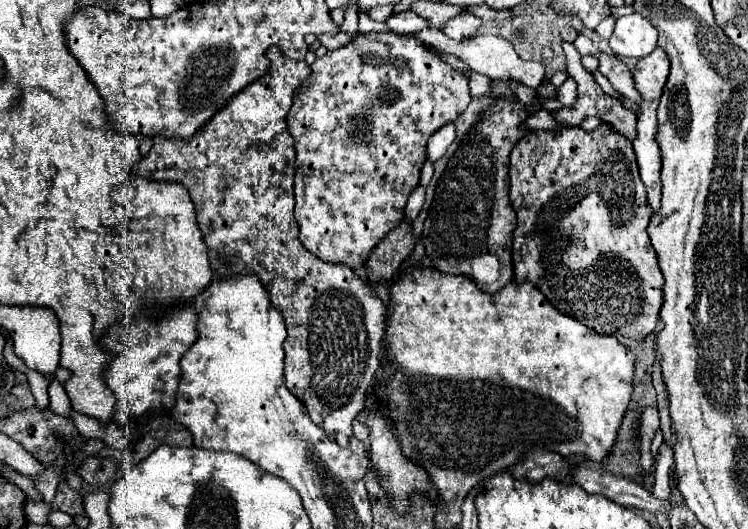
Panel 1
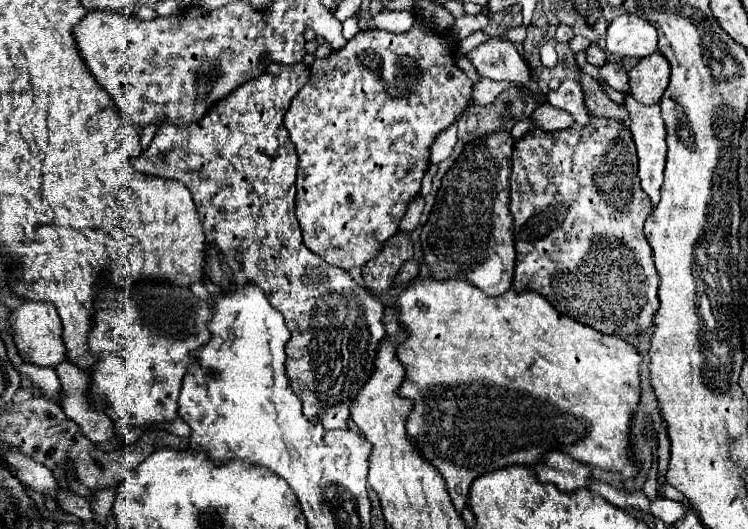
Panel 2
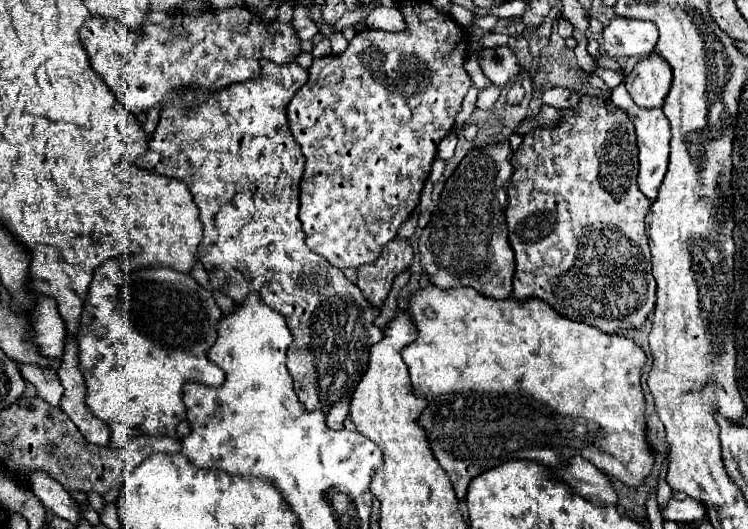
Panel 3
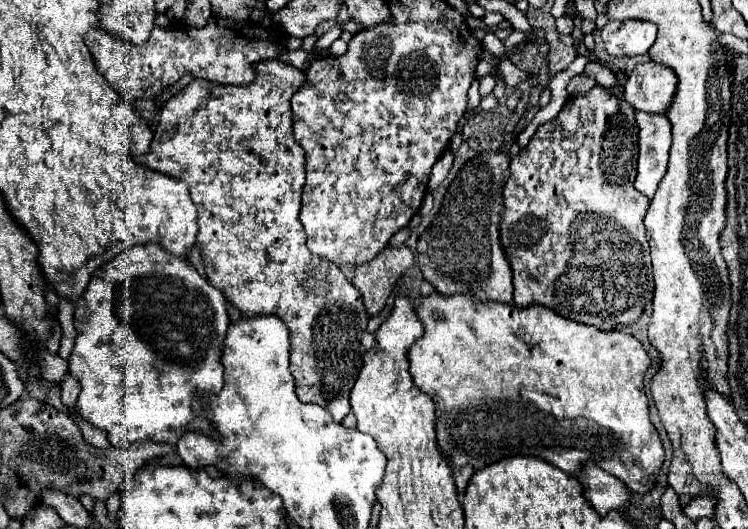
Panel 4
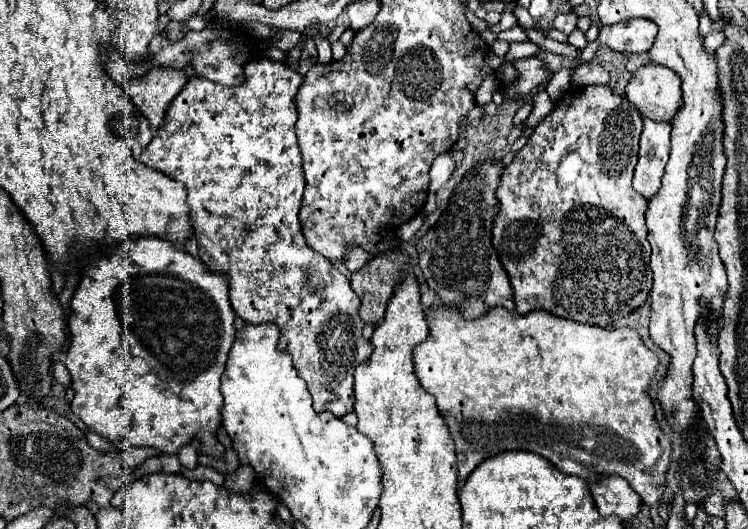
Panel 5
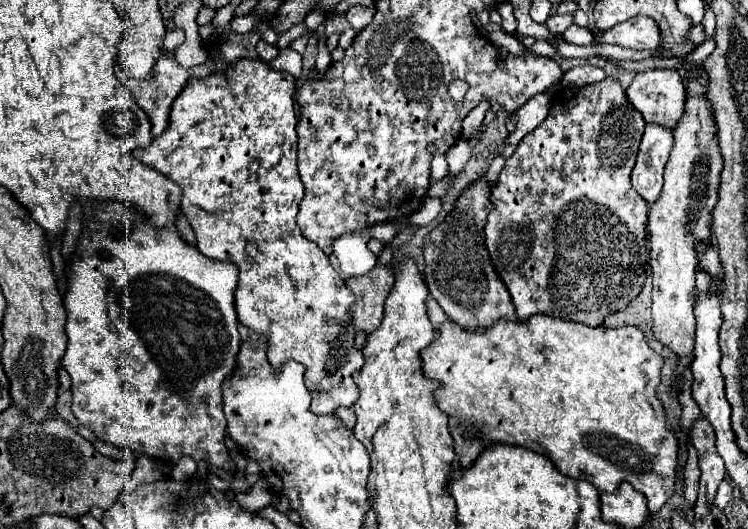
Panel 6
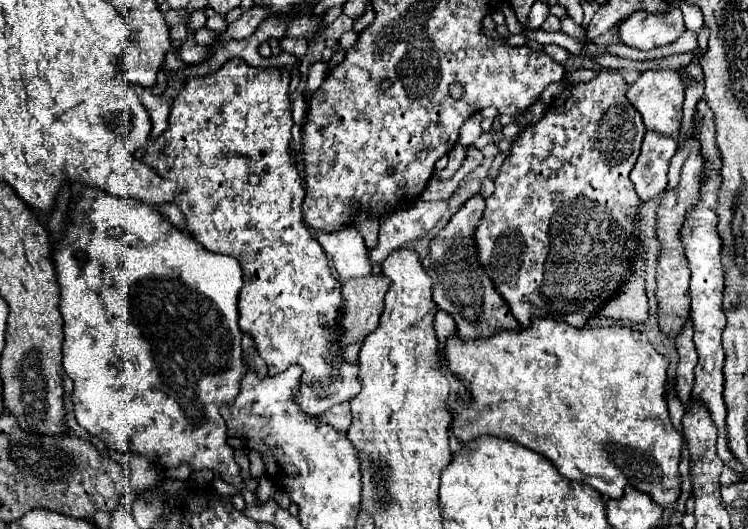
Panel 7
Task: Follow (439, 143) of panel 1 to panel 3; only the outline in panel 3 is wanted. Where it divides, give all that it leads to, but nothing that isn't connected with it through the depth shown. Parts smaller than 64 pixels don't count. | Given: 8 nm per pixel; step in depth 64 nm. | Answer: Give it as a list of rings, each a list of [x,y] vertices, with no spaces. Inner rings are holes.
[[[450,132],[450,136],[444,136],[444,140],[440,140],[440,148],[436,150],[436,158],[438,158],[438,160],[448,160],[448,158],[452,158],[454,148],[456,148],[456,142],[458,142],[456,132]]]

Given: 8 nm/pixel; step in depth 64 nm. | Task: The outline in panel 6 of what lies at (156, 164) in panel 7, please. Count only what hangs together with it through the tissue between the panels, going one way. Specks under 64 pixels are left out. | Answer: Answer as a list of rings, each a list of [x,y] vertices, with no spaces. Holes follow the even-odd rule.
[[[242,58],[238,62],[234,62],[226,74],[216,74],[216,76],[206,76],[206,78],[190,78],[188,84],[184,86],[184,90],[176,96],[172,110],[170,110],[170,118],[168,118],[168,126],[166,130],[154,138],[146,148],[136,150],[136,156],[148,164],[150,168],[158,170],[160,174],[172,178],[178,186],[182,186],[182,210],[184,216],[188,218],[190,226],[196,232],[196,240],[198,240],[198,250],[212,258],[212,260],[220,260],[220,262],[232,262],[238,266],[238,286],[234,290],[234,306],[238,312],[238,320],[258,332],[258,334],[268,334],[270,336],[270,348],[268,348],[268,360],[272,366],[280,366],[284,364],[284,360],[296,360],[300,362],[306,372],[304,372],[304,380],[306,386],[312,394],[312,406],[310,410],[314,414],[330,414],[340,406],[352,406],[358,400],[358,388],[352,380],[352,374],[362,368],[364,358],[362,358],[362,350],[354,348],[354,338],[356,338],[356,328],[352,324],[352,304],[356,302],[352,290],[346,286],[346,280],[332,268],[328,256],[310,240],[306,240],[296,224],[296,214],[298,214],[298,206],[300,200],[304,196],[304,186],[298,174],[298,164],[296,164],[296,144],[298,144],[298,136],[296,136],[296,114],[294,114],[294,92],[296,92],[296,78],[288,72],[278,72],[272,66],[268,66],[262,60],[248,60]]]

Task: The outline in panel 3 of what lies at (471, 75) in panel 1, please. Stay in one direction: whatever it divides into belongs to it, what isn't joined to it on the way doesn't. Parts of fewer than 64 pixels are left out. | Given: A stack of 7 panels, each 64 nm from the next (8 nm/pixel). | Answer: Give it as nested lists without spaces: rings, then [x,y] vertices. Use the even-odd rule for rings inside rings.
[[[488,84],[486,88],[482,88],[482,90],[478,92],[478,102],[476,102],[476,106],[478,106],[478,108],[490,108],[490,106],[498,100],[500,92],[502,92],[502,88],[498,88],[498,86],[494,86],[494,84]]]

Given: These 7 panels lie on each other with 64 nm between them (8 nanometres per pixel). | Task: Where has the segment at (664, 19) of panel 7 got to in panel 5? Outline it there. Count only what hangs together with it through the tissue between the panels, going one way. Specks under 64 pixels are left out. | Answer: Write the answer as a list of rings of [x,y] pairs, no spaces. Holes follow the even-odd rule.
[[[634,18],[628,22],[602,26],[596,42],[589,42],[582,50],[580,58],[584,62],[592,62],[600,47],[608,47],[614,52],[622,54],[642,54],[648,52],[656,38],[656,24],[646,18]]]

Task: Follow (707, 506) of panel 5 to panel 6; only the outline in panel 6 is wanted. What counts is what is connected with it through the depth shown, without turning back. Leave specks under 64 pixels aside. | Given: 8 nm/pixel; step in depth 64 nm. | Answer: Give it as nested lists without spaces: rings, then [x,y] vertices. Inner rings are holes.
[[[722,482],[720,486],[718,486],[718,492],[716,492],[718,496],[714,498],[714,506],[718,508],[718,510],[724,510],[724,506],[732,500],[732,486],[728,484],[728,482]]]

